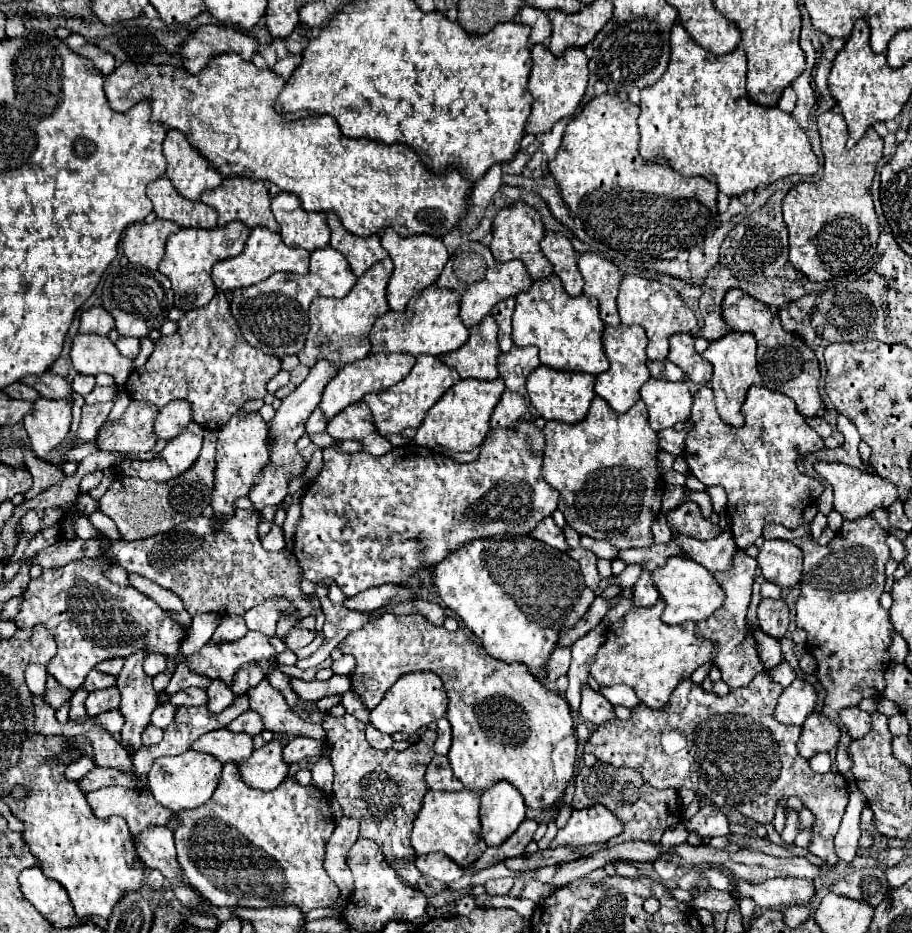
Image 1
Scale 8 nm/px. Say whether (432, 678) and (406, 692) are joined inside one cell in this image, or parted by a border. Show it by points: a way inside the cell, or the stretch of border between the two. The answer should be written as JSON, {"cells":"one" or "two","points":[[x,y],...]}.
{"cells":"one","points":[[429,678]]}

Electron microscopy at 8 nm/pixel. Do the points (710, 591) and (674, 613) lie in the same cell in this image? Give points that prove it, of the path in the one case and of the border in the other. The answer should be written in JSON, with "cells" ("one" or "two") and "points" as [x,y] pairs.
{"cells":"one","points":[[683,604]]}

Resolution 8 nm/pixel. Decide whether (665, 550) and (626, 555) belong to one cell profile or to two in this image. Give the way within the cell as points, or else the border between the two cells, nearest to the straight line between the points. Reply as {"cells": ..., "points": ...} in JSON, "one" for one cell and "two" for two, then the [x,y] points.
{"cells":"one","points":[[655,550]]}

